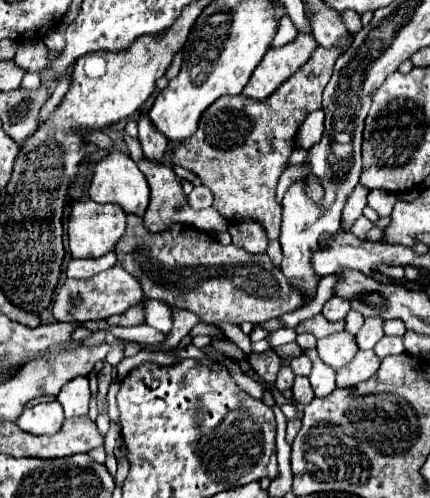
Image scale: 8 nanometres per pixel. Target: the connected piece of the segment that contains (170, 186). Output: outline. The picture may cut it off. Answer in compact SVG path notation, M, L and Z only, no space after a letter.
M138 160L138 168L144 172L148 184L150 184L150 204L148 210L144 214L144 224L148 226L148 230L152 232L160 232L164 228L168 228L168 224L172 222L182 222L182 224L192 224L204 232L214 230L216 234L222 234L228 230L228 220L224 220L224 216L220 216L220 212L194 212L188 204L188 198L182 190L180 180L176 178L174 170L170 166L164 164L152 164L152 160Z

